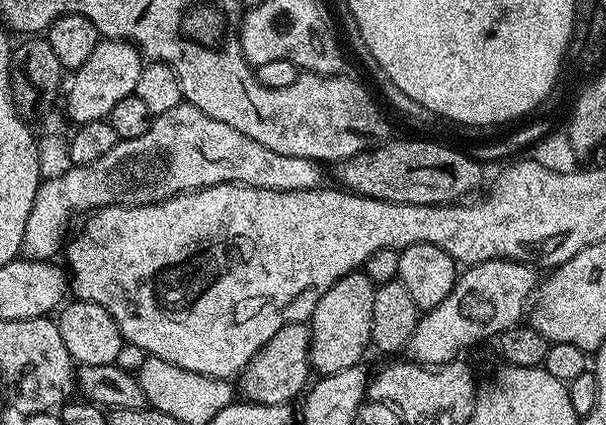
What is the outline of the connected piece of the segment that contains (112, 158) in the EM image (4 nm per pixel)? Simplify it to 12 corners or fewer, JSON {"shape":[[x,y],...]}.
{"shape":[[182,102],[98,162],[41,183],[23,255],[51,261],[75,216],[219,184],[304,190],[283,156]]}

